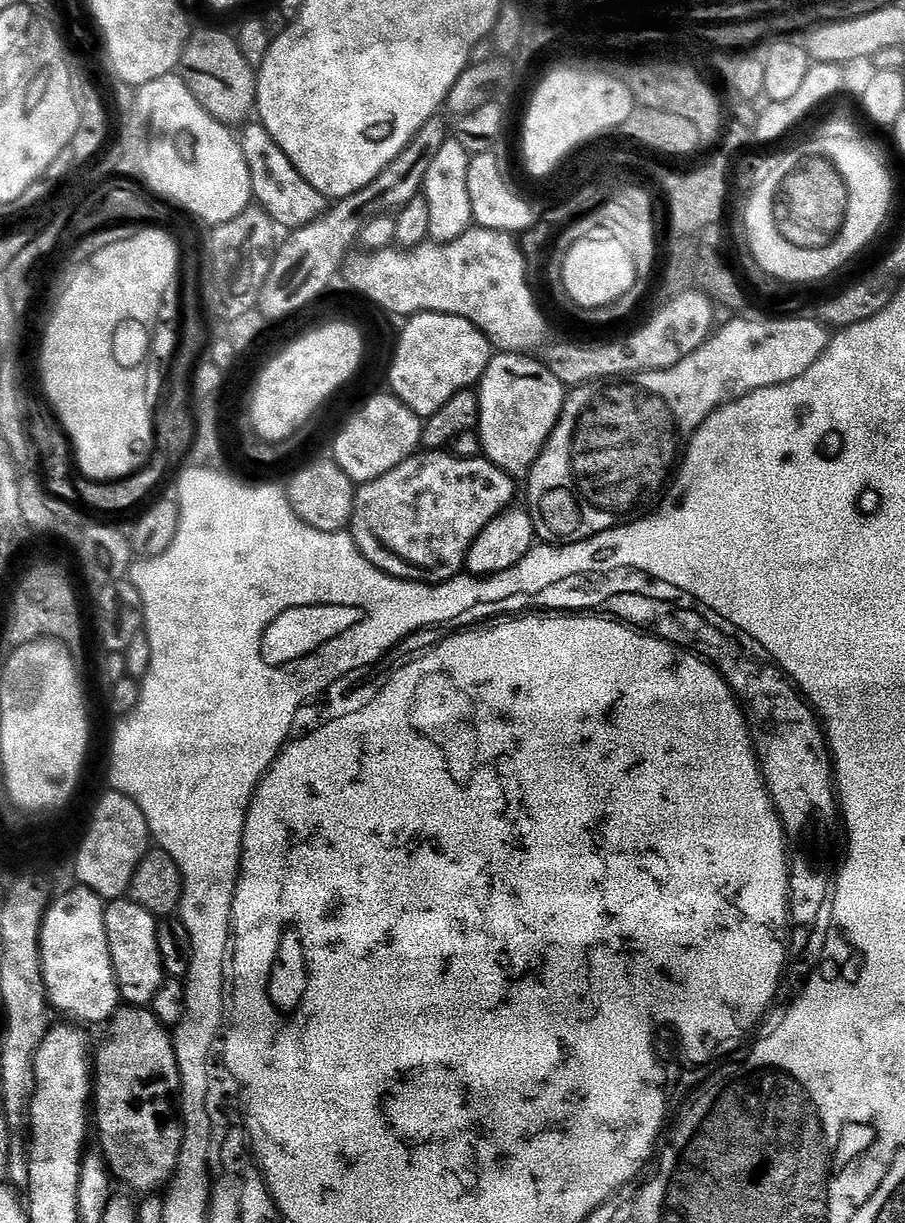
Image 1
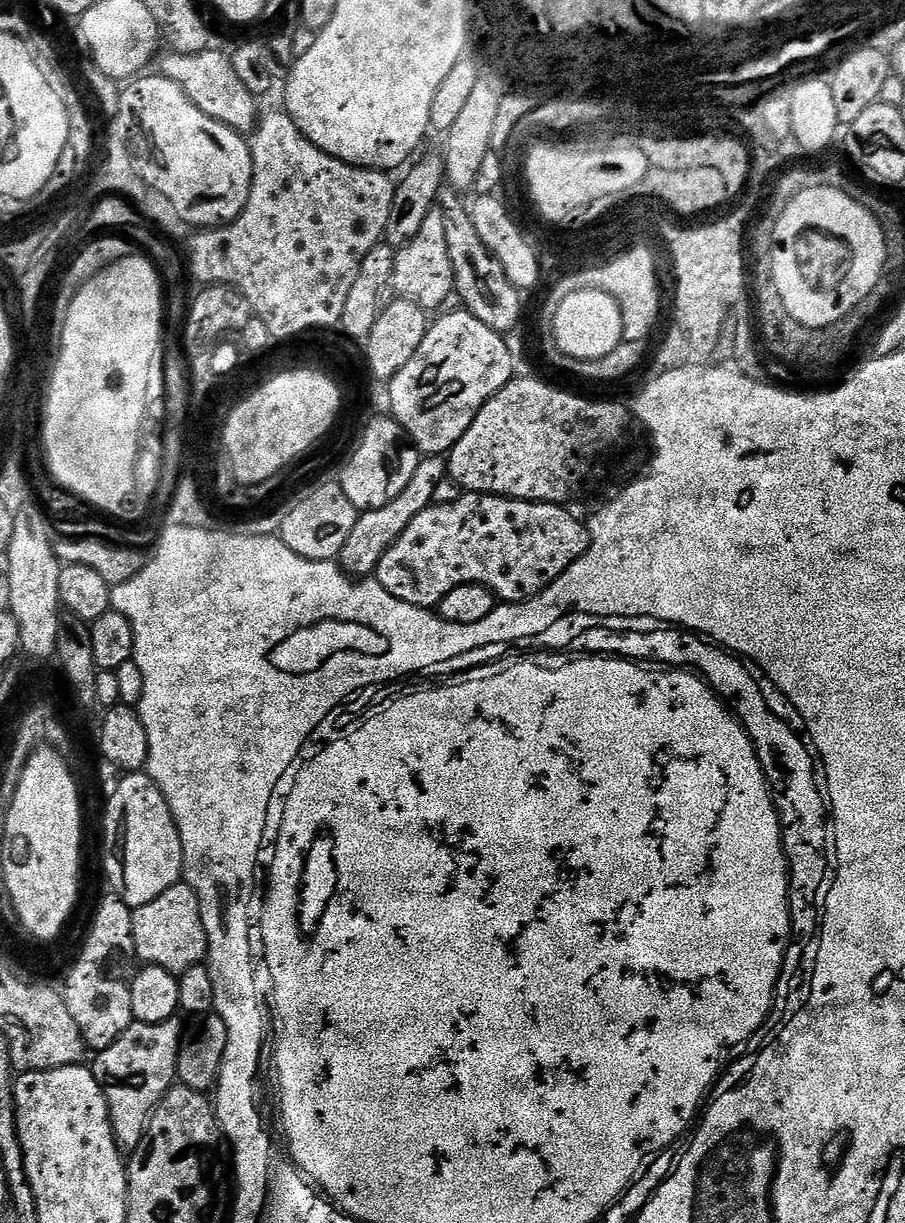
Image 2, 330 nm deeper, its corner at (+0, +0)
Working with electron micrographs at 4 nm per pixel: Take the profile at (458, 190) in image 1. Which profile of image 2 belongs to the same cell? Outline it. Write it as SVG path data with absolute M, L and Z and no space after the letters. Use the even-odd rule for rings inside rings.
M433 210L426 214L426 222L418 229L418 234L410 238L408 244L396 248L396 261L392 275L392 288L397 297L410 300L414 292L418 296L418 304L425 310L443 309L448 299L453 299L456 290L456 275L450 262L450 250L446 250L446 218L444 213Z

